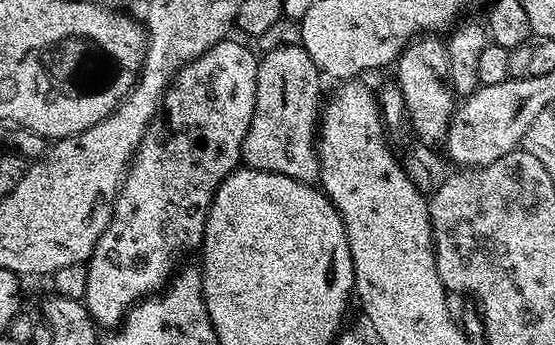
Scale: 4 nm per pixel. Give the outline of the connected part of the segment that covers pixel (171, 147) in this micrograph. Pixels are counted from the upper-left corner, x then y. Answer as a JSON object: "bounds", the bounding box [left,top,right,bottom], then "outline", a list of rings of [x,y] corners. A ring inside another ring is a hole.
{"bounds":[83,40,259,327],"outline":[[[224,40],[218,42],[213,48],[209,48],[209,52],[197,56],[197,60],[190,62],[190,64],[187,65],[184,70],[181,70],[179,75],[171,81],[170,88],[163,96],[161,120],[156,121],[154,125],[152,125],[151,129],[147,131],[146,136],[141,140],[141,144],[135,149],[135,156],[131,159],[131,165],[127,167],[127,175],[123,177],[123,186],[119,189],[119,195],[115,201],[111,222],[105,228],[101,240],[97,240],[97,244],[91,253],[91,259],[85,264],[89,272],[89,284],[85,287],[83,302],[86,305],[87,311],[91,314],[91,319],[95,321],[96,327],[118,327],[120,323],[122,323],[124,316],[127,315],[128,310],[130,310],[135,303],[143,301],[144,298],[152,294],[159,293],[159,291],[171,281],[173,275],[176,273],[177,267],[180,265],[179,258],[185,257],[190,250],[198,251],[200,247],[202,247],[203,233],[205,232],[207,217],[209,216],[211,201],[217,192],[217,188],[240,165],[243,157],[243,141],[249,132],[249,124],[253,120],[253,108],[255,107],[259,58],[254,49],[251,51],[250,48],[246,46],[246,44],[248,45],[246,41],[243,41],[244,43],[231,41],[232,40]]]}

